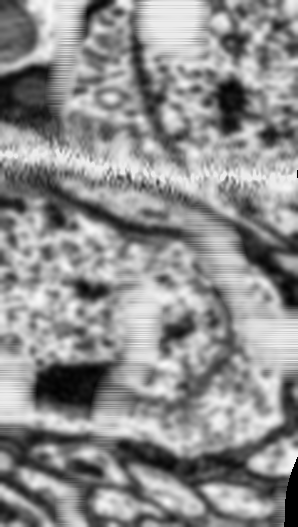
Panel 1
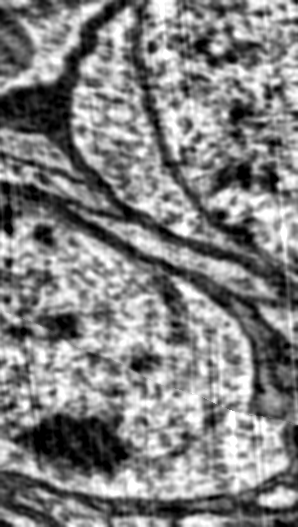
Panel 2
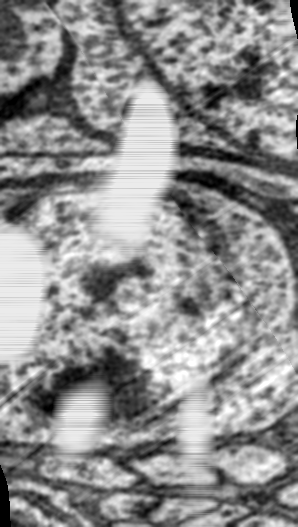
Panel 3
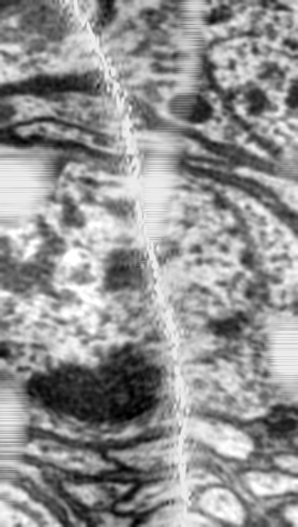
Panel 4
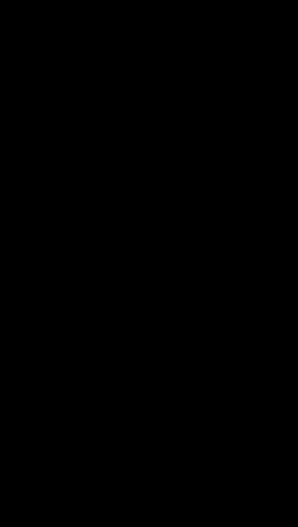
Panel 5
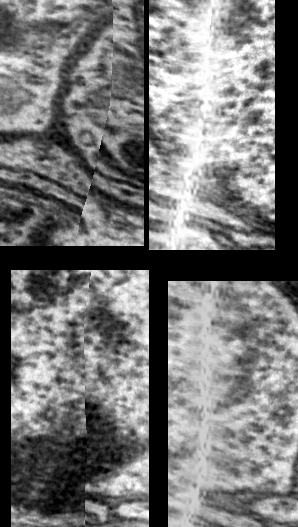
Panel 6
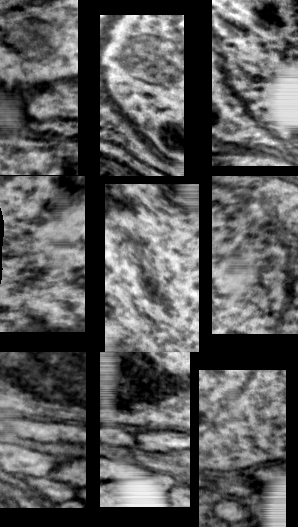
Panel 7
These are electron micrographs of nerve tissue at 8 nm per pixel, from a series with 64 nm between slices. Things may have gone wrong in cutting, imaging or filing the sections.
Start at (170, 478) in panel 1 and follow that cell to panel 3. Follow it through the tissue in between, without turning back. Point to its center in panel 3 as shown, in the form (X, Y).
(168, 471)

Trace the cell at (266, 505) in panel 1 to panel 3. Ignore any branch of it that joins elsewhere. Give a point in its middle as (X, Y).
(250, 465)

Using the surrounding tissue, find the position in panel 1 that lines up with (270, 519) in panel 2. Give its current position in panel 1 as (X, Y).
(269, 480)

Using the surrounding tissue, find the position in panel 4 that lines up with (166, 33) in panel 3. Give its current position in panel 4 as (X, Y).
(218, 36)

